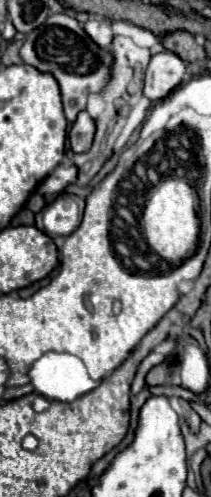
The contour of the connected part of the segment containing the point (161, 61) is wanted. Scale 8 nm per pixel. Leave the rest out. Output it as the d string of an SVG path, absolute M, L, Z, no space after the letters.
M170 50L154 54L146 70L144 96L148 100L160 100L168 96L178 84L182 84L184 72L186 72L186 62L178 54Z

